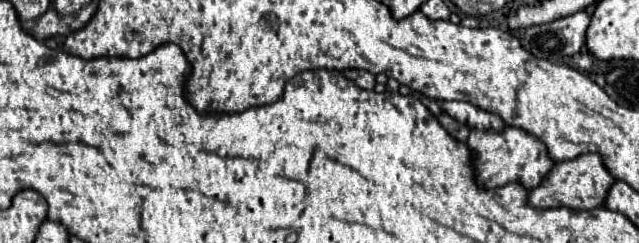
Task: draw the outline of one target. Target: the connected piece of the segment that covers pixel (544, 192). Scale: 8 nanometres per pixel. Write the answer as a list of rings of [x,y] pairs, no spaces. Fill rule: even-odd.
[[[579,155],[577,159],[555,163],[539,187],[527,191],[527,203],[531,207],[549,209],[549,207],[571,207],[571,209],[595,209],[605,203],[607,191],[615,179],[605,169],[599,155]]]

